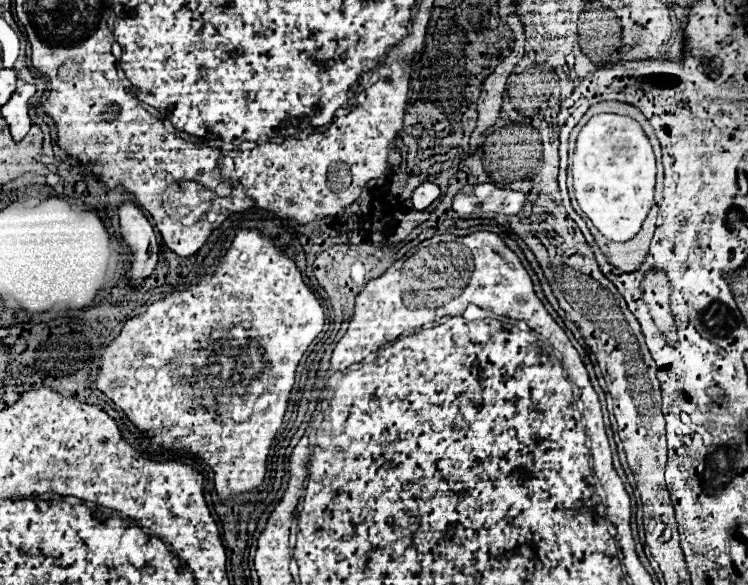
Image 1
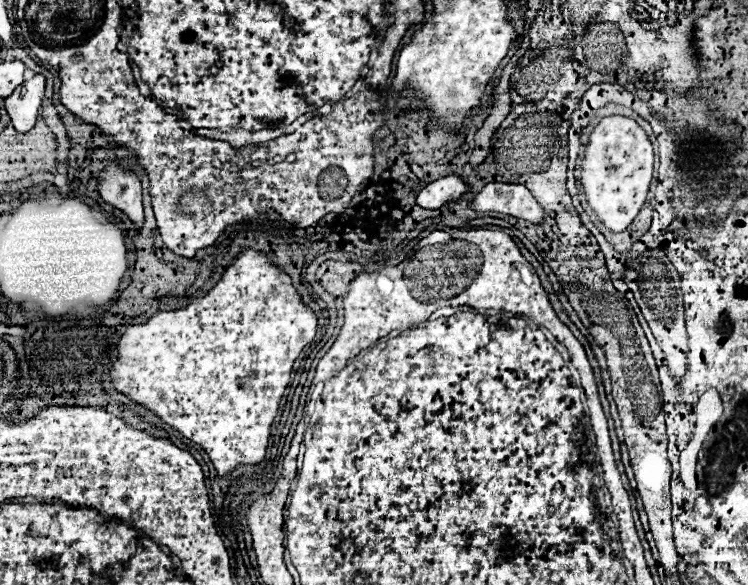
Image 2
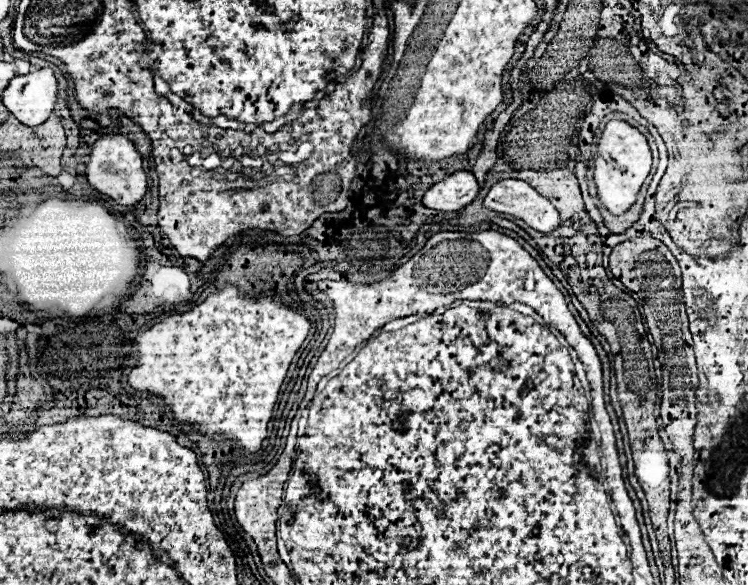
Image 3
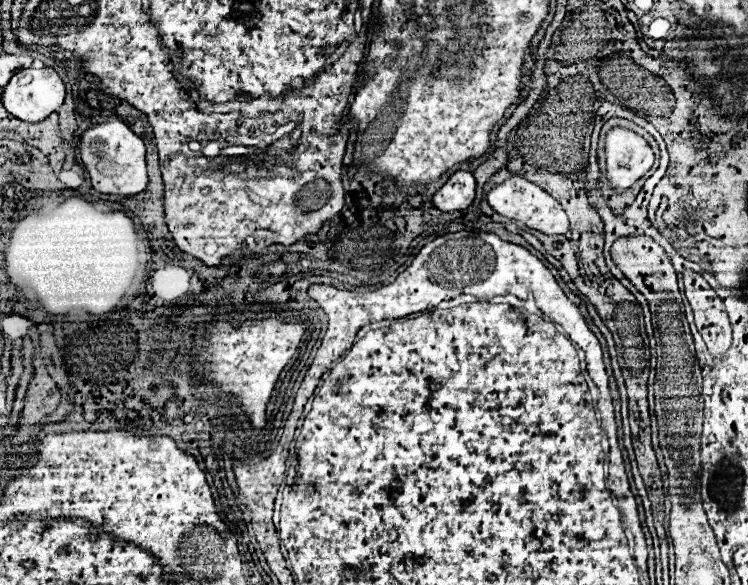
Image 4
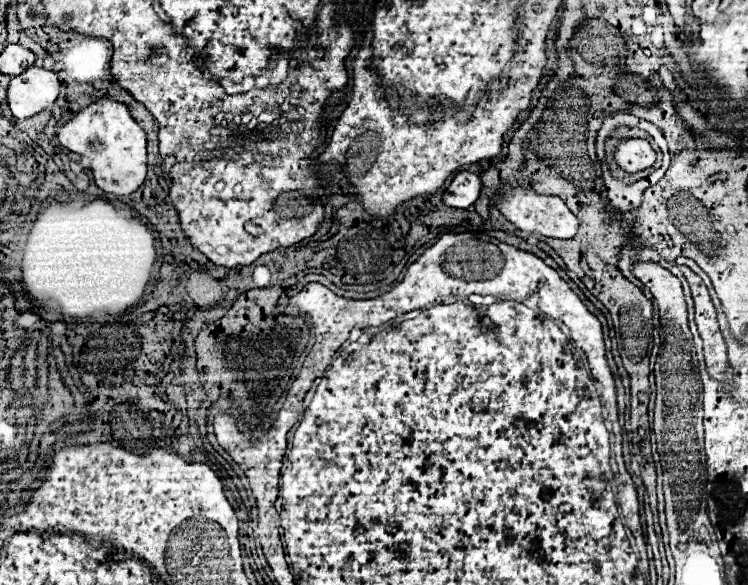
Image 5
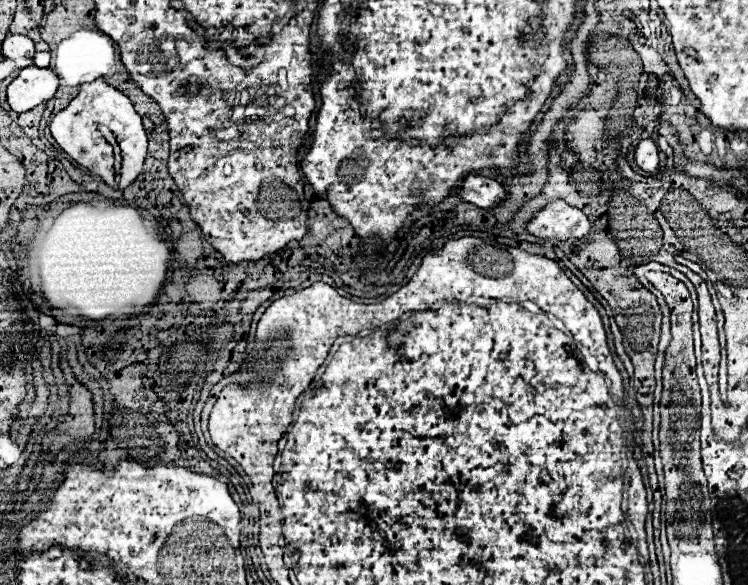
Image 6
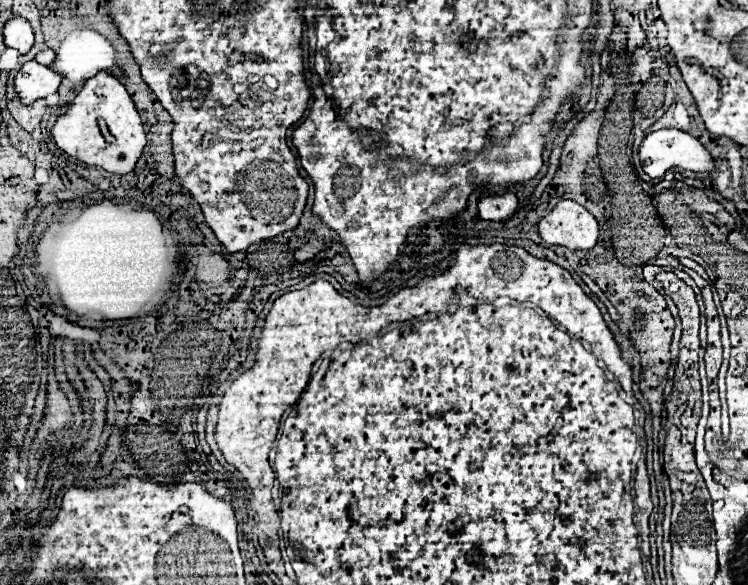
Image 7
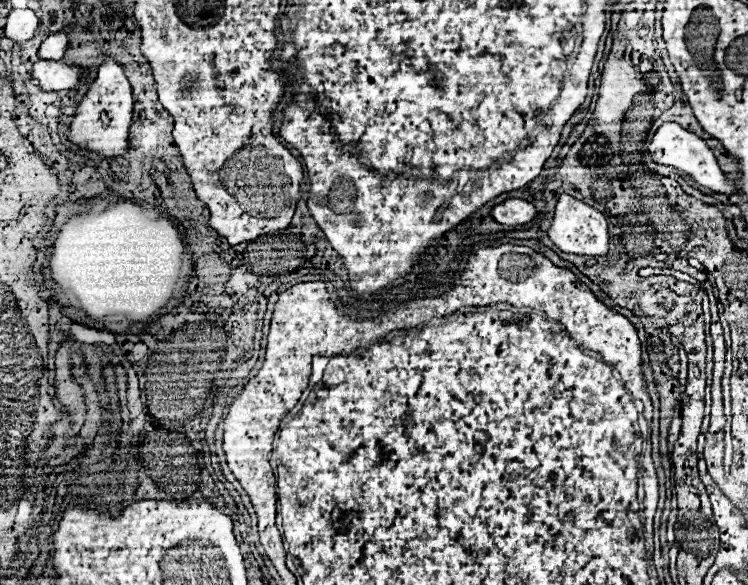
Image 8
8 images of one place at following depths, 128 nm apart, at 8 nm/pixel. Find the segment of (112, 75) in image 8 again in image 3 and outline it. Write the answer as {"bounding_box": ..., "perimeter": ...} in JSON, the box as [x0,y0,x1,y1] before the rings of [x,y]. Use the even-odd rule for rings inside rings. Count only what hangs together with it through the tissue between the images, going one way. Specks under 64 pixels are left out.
{"bounding_box":[86,134,146,204],"perimeter":[[[104,134],[94,142],[90,162],[86,164],[86,176],[92,188],[114,198],[118,204],[136,204],[146,194],[146,172],[142,168],[140,152],[124,134]]]}

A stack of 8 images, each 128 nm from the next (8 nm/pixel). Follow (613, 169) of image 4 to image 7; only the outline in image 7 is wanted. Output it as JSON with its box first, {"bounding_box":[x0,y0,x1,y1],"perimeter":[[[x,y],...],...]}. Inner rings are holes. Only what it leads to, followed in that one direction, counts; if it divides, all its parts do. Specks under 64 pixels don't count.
{"bounding_box":[640,128,714,178],"perimeter":[[[662,128],[662,130],[650,132],[640,144],[640,162],[642,162],[644,172],[650,178],[662,178],[664,172],[674,166],[680,166],[684,170],[692,170],[698,174],[706,174],[706,176],[710,176],[714,172],[714,160],[710,156],[710,152],[700,144],[698,138],[694,138],[688,132],[678,130],[678,128]]]}

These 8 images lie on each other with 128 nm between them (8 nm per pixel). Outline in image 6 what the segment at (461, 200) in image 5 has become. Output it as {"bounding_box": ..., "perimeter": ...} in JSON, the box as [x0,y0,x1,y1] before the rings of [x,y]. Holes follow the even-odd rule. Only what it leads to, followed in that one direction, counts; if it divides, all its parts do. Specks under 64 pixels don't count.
{"bounding_box":[458,174,508,210],"perimeter":[[[478,174],[466,176],[458,194],[462,196],[462,200],[472,202],[472,204],[476,204],[478,208],[484,208],[484,210],[490,210],[496,204],[506,202],[506,198],[508,198],[508,192],[504,190],[502,184],[498,184],[492,178],[478,176]]]}

